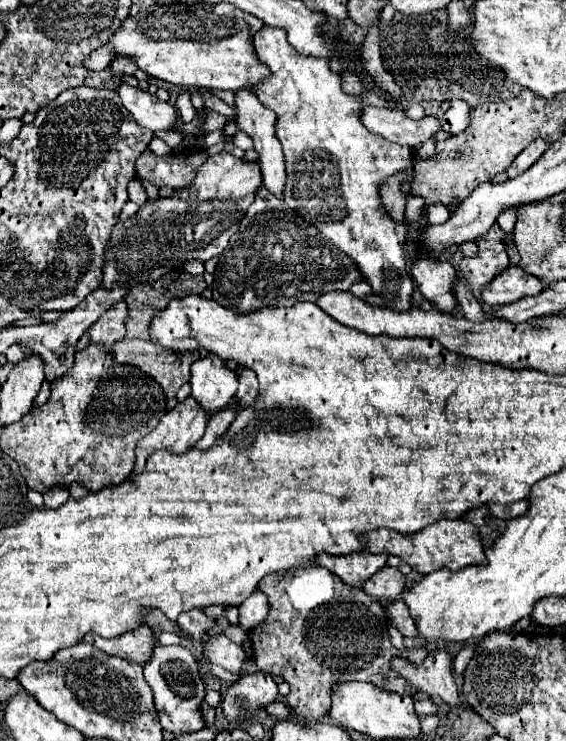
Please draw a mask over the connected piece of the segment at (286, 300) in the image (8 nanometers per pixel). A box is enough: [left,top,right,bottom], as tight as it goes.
[210,185,364,313]

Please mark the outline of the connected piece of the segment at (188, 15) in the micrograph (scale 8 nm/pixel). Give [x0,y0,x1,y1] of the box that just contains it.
[84,5,270,91]

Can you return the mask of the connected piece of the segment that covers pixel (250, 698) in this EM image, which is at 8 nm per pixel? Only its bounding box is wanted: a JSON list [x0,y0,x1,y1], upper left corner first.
[222,671,278,725]

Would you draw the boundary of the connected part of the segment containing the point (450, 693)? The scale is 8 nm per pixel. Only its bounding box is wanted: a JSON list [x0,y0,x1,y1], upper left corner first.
[394,649,464,707]

